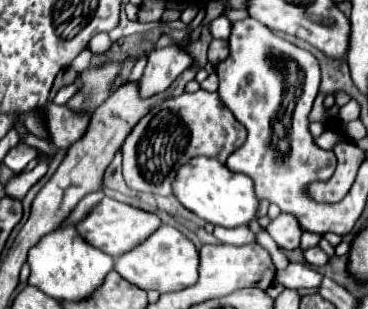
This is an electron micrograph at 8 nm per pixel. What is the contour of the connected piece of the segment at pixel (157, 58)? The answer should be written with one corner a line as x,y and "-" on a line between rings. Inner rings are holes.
178,46
152,50
148,54
144,74
138,80
140,98
150,98
168,90
170,84
190,66
192,66
192,58

